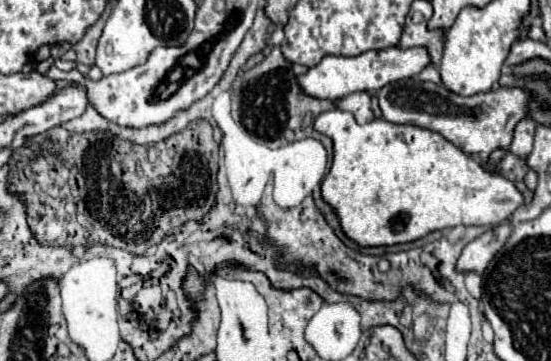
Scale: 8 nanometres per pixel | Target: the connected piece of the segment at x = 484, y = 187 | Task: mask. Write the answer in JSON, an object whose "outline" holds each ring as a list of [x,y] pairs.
{"outline":[[[329,110],[317,116],[315,128],[333,140],[333,164],[321,184],[323,200],[329,202],[343,226],[343,232],[361,246],[393,246],[423,238],[433,230],[453,226],[489,226],[509,220],[513,212],[525,204],[523,194],[513,182],[491,174],[481,164],[449,144],[437,132],[421,130],[417,126],[391,124],[375,118],[369,124],[357,124],[351,112]]]}

